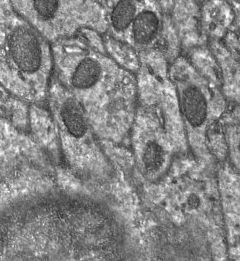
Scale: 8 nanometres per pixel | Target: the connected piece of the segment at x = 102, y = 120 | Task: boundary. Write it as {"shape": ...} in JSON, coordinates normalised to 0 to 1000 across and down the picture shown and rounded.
{"shape":[[[283,142],[283,146],[250,146],[229,161],[213,165],[213,203],[225,238],[225,284],[250,307],[250,314],[313,368],[313,375],[338,395],[346,406],[371,475],[388,498],[388,510],[404,533],[442,533],[458,536],[479,552],[508,552],[513,533],[525,517],[542,513],[558,452],[563,452],[563,425],[571,402],[571,310],[563,284],[546,280],[542,272],[508,261],[496,253],[450,207],[429,211],[383,188],[379,180],[363,176],[321,142]]]}

